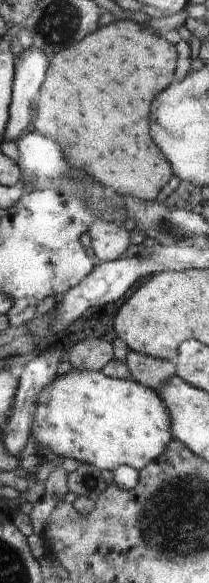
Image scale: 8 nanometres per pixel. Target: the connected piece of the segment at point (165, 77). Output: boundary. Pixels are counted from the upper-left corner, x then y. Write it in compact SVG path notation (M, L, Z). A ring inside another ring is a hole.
M118 18L116 22L110 22L108 26L102 26L94 34L86 36L82 42L60 50L50 60L46 80L40 88L40 100L34 106L32 130L56 140L68 156L68 164L76 166L76 169L82 168L81 171L94 176L101 186L110 187L120 196L126 194L144 201L156 200L158 192L172 178L172 168L168 160L156 148L148 134L152 98L164 88L168 88L174 80L176 46L168 44L166 40L164 35L160 36L160 33L152 28L144 28L144 25L130 19Z

